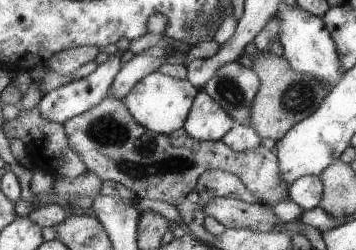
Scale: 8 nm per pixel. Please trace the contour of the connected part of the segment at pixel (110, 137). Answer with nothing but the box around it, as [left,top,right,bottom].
[65,97,287,205]

